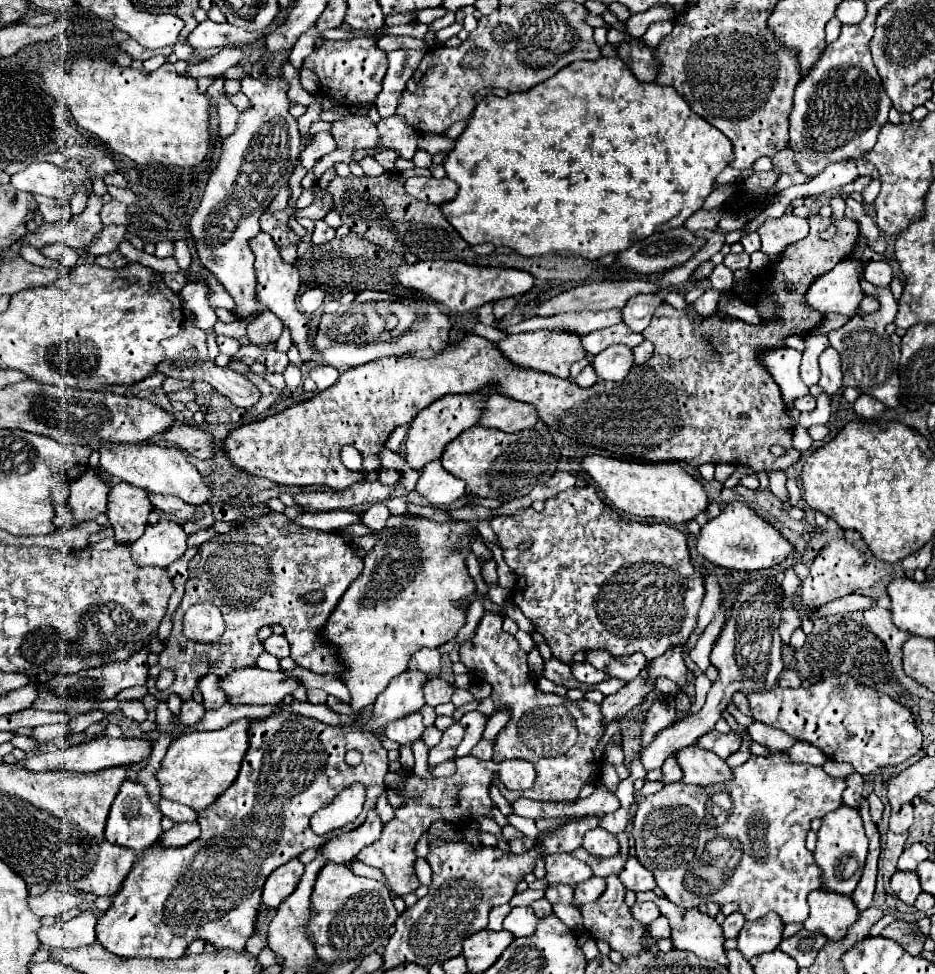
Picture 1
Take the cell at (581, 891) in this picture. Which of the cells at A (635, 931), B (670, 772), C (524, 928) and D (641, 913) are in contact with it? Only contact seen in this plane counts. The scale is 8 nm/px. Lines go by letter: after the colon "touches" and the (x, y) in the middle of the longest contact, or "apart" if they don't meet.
A: touches (599, 897)
B: apart
C: apart
D: apart

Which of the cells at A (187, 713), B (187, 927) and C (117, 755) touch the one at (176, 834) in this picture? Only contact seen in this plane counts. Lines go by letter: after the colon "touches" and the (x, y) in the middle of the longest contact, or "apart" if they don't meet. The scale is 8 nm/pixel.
A: apart
B: touches (184, 844)
C: apart

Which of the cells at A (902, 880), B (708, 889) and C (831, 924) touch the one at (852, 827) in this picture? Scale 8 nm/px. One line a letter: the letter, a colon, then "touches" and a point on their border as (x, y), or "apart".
A: apart
B: touches (819, 868)
C: touches (837, 892)

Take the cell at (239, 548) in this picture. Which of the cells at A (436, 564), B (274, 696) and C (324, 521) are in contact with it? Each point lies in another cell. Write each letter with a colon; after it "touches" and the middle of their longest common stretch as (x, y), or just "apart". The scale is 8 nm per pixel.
A: touches (330, 616)
B: touches (237, 668)
C: touches (311, 528)

